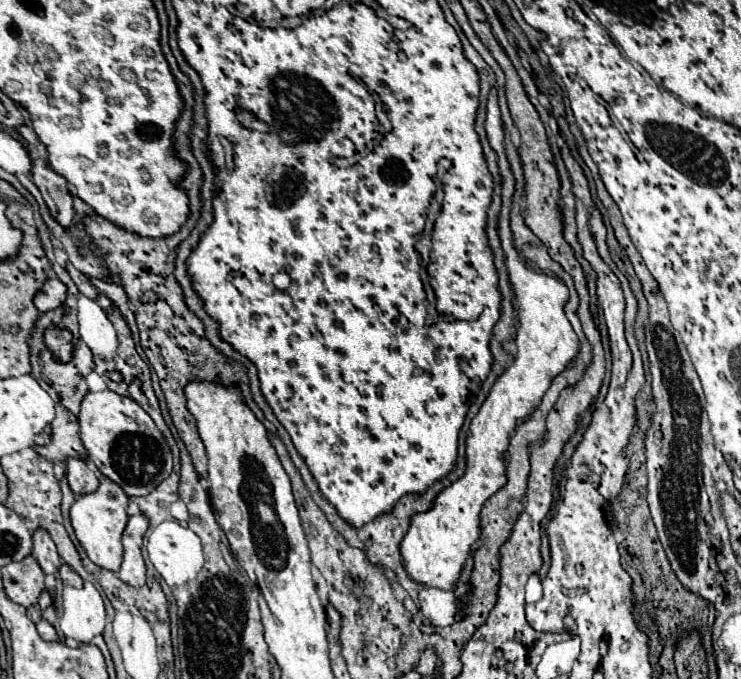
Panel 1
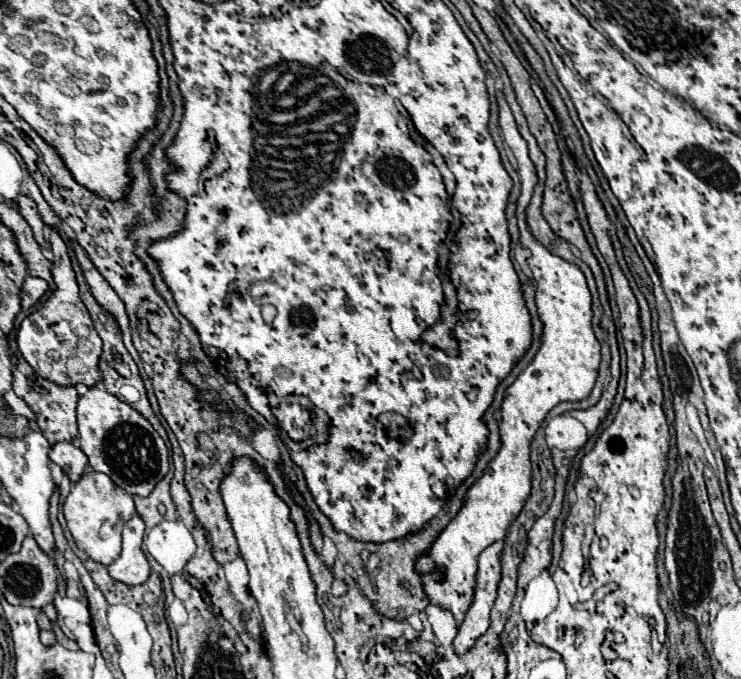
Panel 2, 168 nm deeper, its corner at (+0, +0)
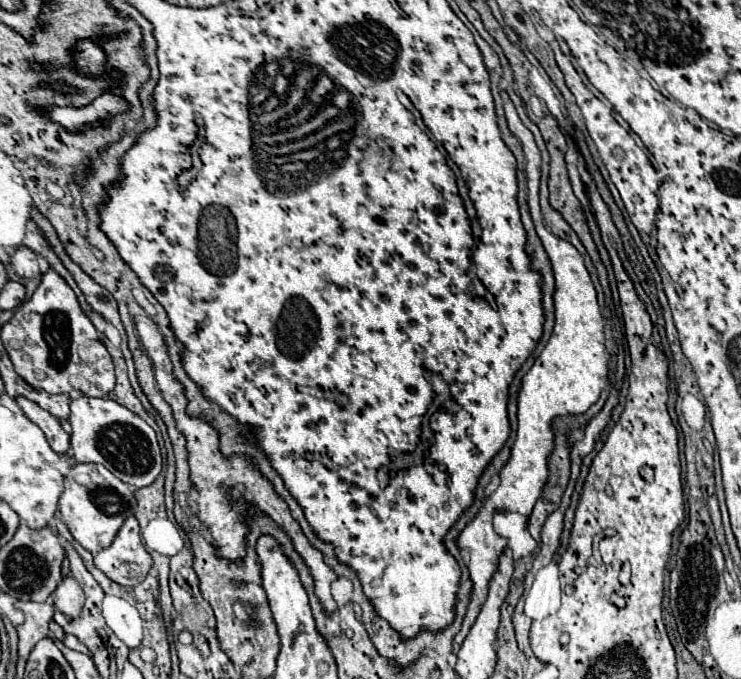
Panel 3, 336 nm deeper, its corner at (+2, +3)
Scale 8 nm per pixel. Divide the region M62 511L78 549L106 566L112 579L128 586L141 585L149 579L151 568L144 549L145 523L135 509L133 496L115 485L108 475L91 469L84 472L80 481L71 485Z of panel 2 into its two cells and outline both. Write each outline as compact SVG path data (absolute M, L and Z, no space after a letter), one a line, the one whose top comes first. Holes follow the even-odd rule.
M91 469L84 472L80 481L71 485L62 511L78 549L106 567L120 556L124 525L137 512L133 496L115 485L108 475Z
M138 512L126 521L121 537L121 552L107 567L116 581L128 586L141 585L149 579L151 568L144 549L145 523Z

